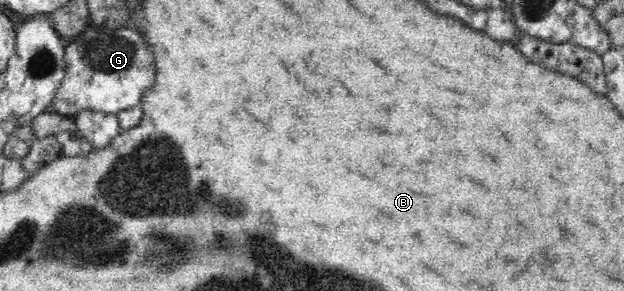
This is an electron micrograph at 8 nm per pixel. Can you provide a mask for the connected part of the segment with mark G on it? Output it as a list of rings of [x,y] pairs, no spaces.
[[[89,25],[77,37],[67,40],[64,54],[65,75],[55,94],[57,113],[75,117],[85,110],[117,114],[141,103],[142,93],[154,80],[149,47],[135,29]]]

